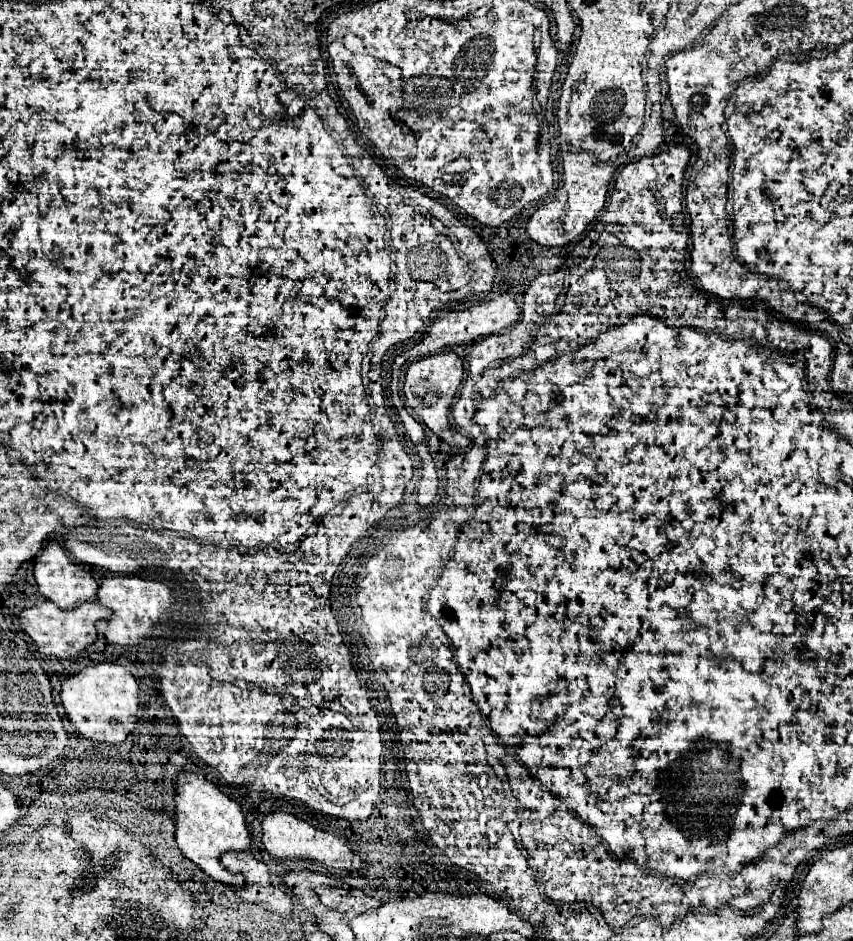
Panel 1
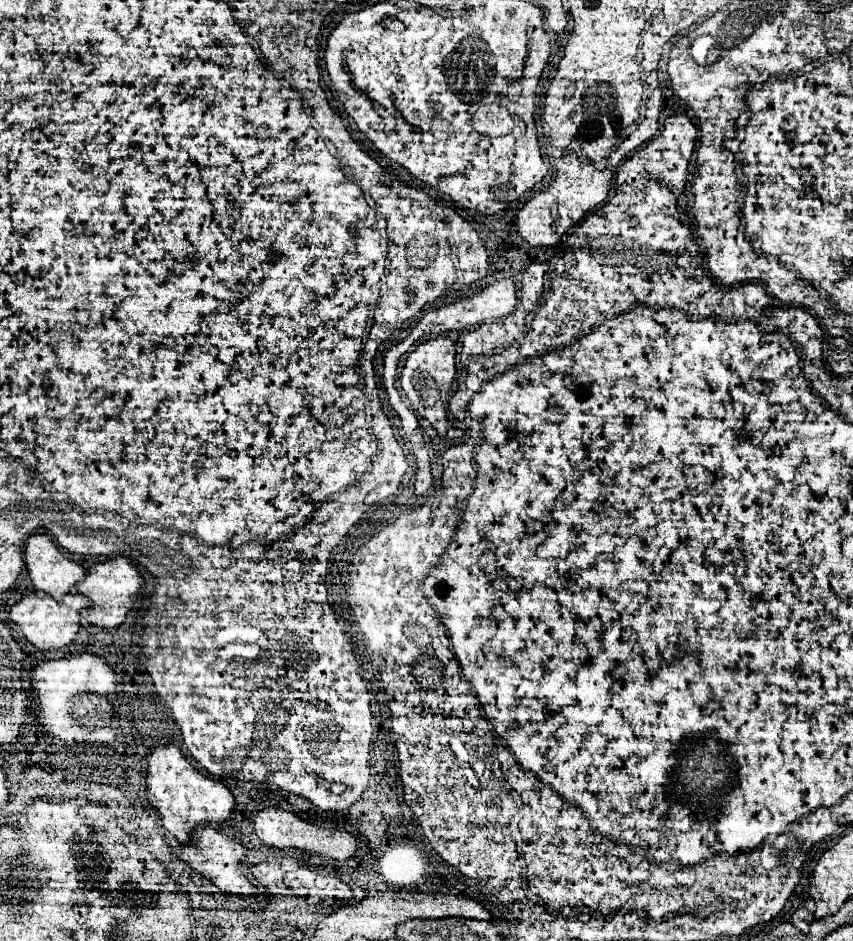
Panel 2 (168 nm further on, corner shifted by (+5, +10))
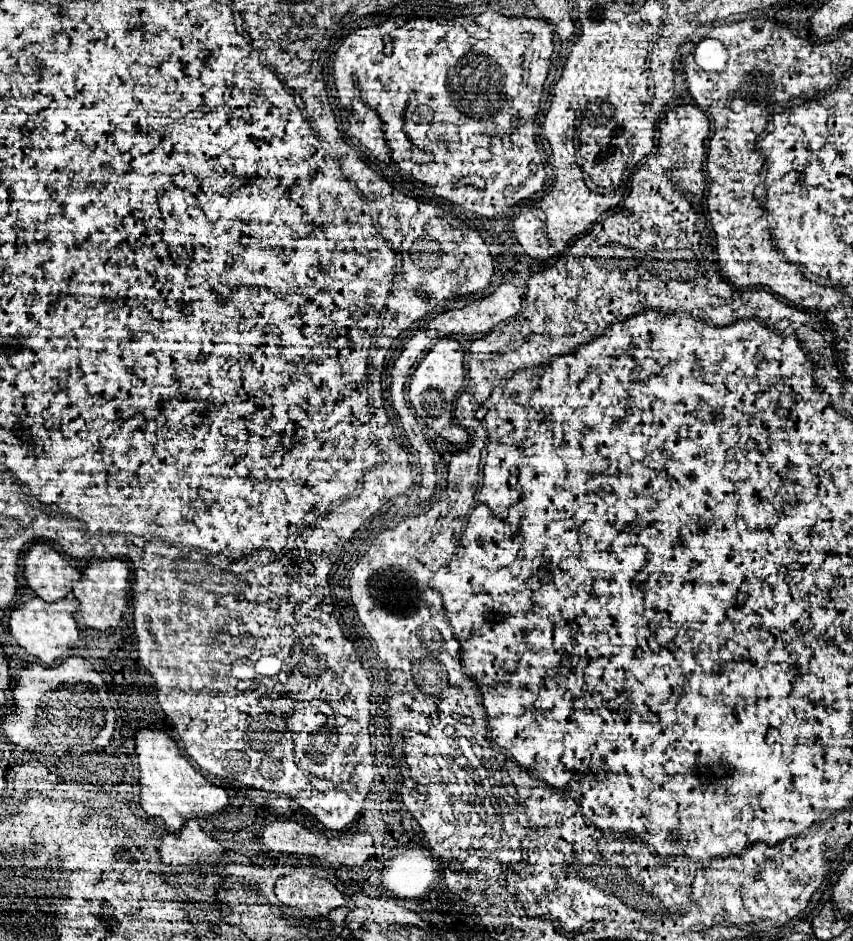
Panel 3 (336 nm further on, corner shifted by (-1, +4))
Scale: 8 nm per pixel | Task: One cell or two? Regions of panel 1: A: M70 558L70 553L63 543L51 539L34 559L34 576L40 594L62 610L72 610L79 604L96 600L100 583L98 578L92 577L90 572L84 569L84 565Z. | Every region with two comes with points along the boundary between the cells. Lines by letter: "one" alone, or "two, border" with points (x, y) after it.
A: one

